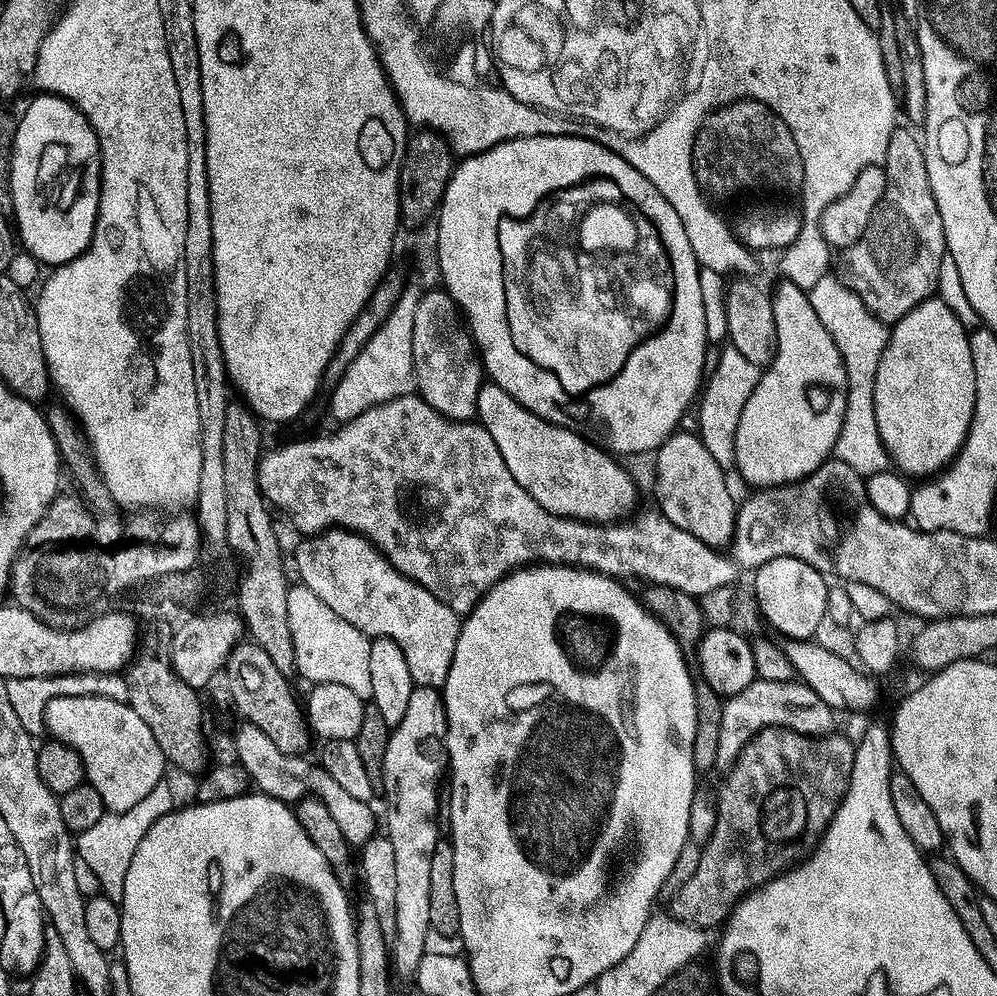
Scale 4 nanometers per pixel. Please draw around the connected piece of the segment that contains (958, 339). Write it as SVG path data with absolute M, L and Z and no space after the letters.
M939 298L927 300L925 304L918 306L910 314L906 314L906 318L902 318L902 322L891 329L888 338L888 349L878 366L878 382L874 390L874 406L878 414L878 434L882 434L882 442L886 446L891 463L905 477L924 476L920 478L935 478L939 476L941 472L948 469L955 462L956 456L962 450L962 446L970 434L970 426L974 418L974 406L978 398L978 385L975 377L974 357L970 350L969 335L970 333L956 317L954 310L944 304Z

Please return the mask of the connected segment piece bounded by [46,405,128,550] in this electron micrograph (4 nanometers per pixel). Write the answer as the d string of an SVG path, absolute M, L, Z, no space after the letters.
M63 405L56 406L52 409L47 409L46 419L51 428L51 433L54 434L55 444L59 448L60 457L63 460L65 469L72 474L79 489L77 491L81 494L84 502L91 508L91 511L98 517L95 523L95 543L103 549L110 550L119 547L127 537L128 526L125 526L121 515L119 504L113 498L109 487L106 486L100 471L97 470L96 460L93 459L91 448L88 445L87 436L85 435L79 421L72 416L71 411L66 409Z

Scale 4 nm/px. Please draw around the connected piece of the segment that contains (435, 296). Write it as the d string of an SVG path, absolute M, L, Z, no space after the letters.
M443 290L425 291L418 302L418 314L414 314L414 366L418 395L448 420L475 421L479 410L480 392L486 383L484 361L476 347L472 333L452 297Z

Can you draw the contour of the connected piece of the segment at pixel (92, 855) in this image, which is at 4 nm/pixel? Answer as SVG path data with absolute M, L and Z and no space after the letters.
M168 782L154 786L153 792L134 810L125 812L109 812L91 830L79 833L78 859L86 862L86 866L94 869L100 883L101 893L117 902L123 901L126 890L126 874L130 874L130 866L134 862L134 854L138 854L138 846L142 846L142 838L150 834L150 830L162 818L166 818L174 810L172 804L172 788Z

